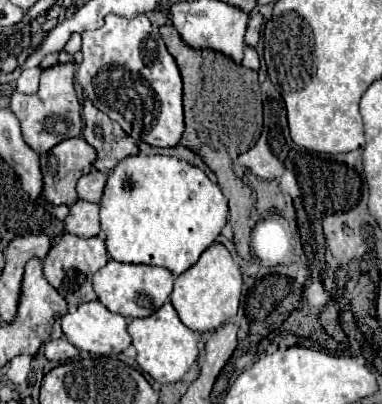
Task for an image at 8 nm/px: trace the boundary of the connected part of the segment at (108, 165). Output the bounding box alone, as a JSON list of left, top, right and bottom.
[83,100,137,174]

